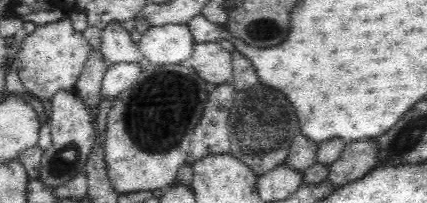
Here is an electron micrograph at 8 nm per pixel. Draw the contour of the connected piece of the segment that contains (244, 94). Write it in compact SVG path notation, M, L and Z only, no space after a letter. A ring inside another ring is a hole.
M260 82L238 91L229 108L229 153L260 176L285 161L296 131L301 130L298 123L292 105L280 91L268 89Z

